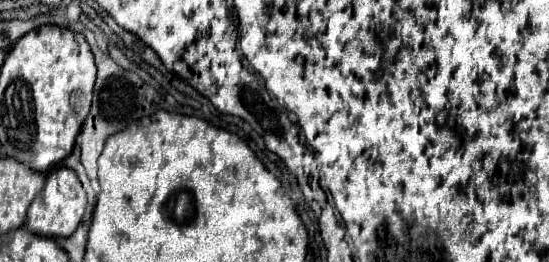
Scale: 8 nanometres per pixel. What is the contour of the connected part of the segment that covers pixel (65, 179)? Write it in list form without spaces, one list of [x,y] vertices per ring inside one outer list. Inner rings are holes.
[[[61,167],[61,169],[55,169],[49,173],[43,191],[31,203],[31,207],[27,211],[25,227],[31,233],[39,233],[43,237],[69,237],[79,227],[81,217],[85,213],[85,207],[87,207],[87,195],[81,187],[77,173],[69,167]]]

